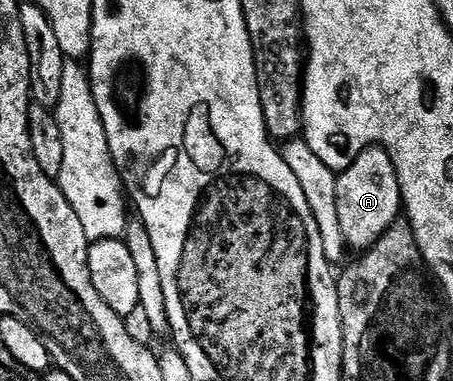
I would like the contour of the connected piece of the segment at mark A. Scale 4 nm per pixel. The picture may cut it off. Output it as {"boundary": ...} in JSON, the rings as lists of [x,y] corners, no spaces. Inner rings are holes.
{"boundary":[[[369,146],[359,156],[352,158],[348,168],[336,178],[337,217],[342,229],[347,229],[348,237],[360,237],[364,242],[373,243],[373,237],[379,230],[387,231],[390,222],[403,207],[397,169],[389,153],[380,146]]]}

